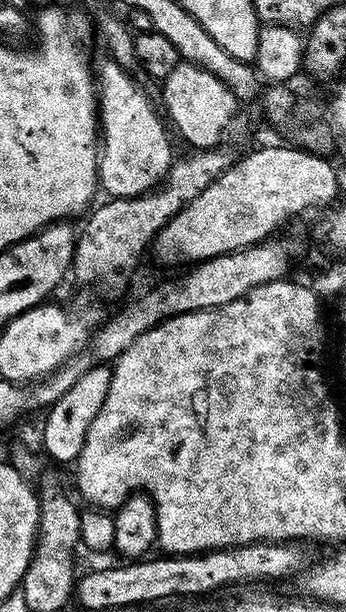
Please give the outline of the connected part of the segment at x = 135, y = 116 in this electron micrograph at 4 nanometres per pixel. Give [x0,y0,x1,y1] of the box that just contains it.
[98,59,174,197]

